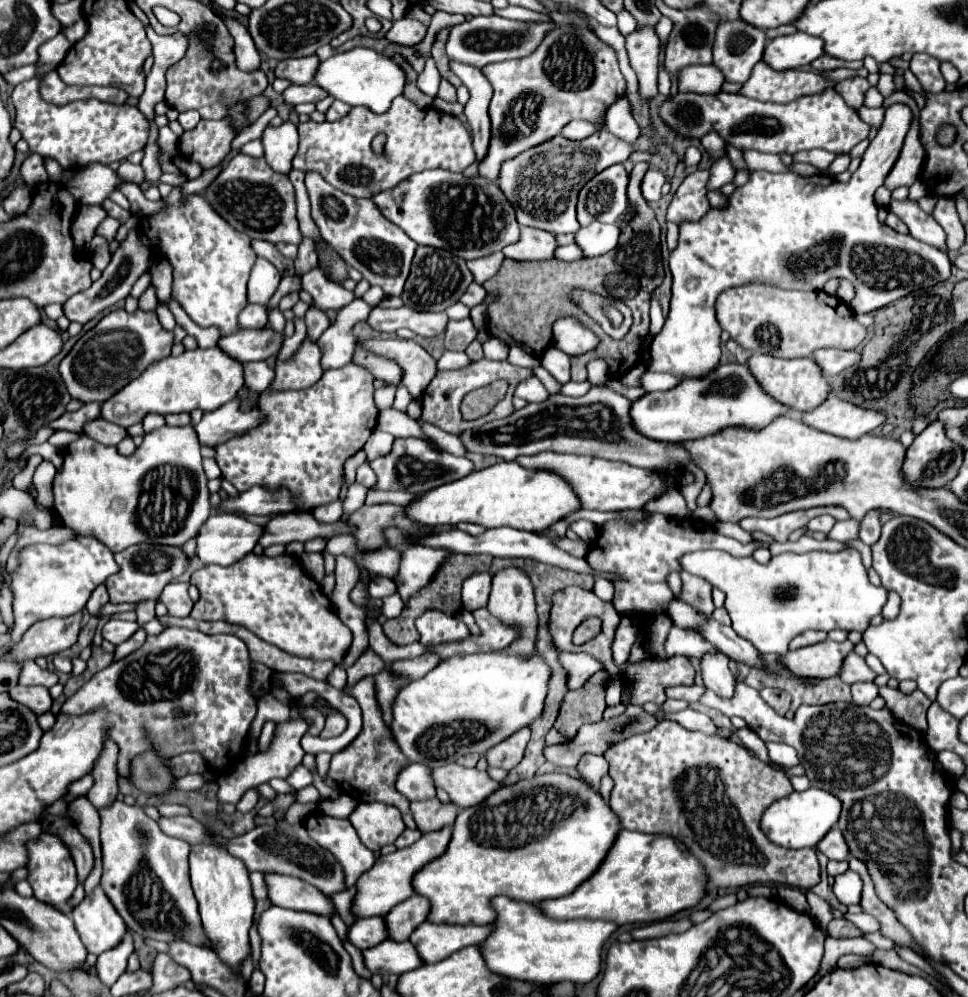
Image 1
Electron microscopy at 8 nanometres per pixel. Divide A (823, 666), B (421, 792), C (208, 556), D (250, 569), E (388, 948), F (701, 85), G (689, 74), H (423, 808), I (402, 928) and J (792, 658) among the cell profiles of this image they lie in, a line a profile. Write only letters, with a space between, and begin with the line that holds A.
A J
B
C
D
E
F G
H
I

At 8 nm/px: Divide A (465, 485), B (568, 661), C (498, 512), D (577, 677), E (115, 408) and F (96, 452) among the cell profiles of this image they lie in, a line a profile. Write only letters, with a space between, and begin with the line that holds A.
A C
B D
E
F

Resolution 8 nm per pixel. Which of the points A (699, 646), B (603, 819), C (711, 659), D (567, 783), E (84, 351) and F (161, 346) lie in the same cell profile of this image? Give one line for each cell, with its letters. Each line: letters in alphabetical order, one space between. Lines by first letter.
A
B D
C
E F

